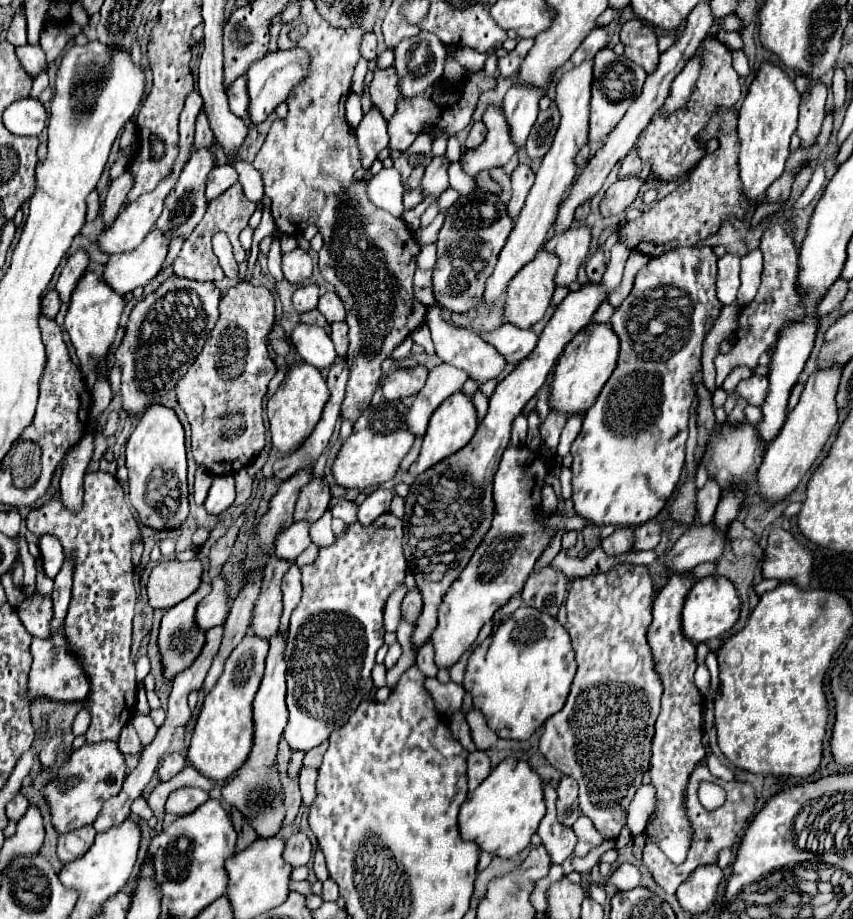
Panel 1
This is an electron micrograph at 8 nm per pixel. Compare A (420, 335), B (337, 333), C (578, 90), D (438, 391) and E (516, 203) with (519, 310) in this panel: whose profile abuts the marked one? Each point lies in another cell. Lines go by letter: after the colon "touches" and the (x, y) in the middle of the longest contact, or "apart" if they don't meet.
A: apart
B: apart
C: touches (518, 272)
D: apart
E: apart

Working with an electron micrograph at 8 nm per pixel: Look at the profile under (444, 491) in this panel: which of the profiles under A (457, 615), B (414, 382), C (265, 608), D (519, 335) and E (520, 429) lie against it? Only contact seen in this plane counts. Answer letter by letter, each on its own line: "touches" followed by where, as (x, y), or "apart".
A: touches (477, 545)
B: apart
C: apart
D: touches (530, 352)
E: touches (512, 426)

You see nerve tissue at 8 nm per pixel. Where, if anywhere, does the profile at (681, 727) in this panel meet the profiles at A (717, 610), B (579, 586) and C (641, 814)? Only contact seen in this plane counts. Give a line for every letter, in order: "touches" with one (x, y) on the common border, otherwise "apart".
A: touches (681, 618)
B: touches (660, 683)
C: touches (656, 797)

